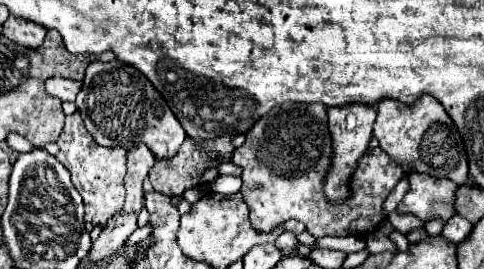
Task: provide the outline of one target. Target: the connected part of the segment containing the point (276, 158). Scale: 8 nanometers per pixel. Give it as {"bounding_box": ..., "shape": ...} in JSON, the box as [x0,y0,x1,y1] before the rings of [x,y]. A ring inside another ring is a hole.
{"bounding_box":[231,103,403,239],"shape":[[[321,103],[273,107],[257,121],[247,133],[245,143],[231,155],[231,163],[241,167],[241,195],[249,207],[253,229],[269,233],[289,219],[299,219],[315,239],[325,235],[345,237],[373,233],[379,221],[385,219],[381,205],[397,185],[395,173],[397,179],[403,179],[403,169],[381,149],[369,149],[351,179],[351,197],[341,205],[333,205],[323,195],[323,175],[329,169],[329,159],[331,137],[327,129],[327,107]]]}

